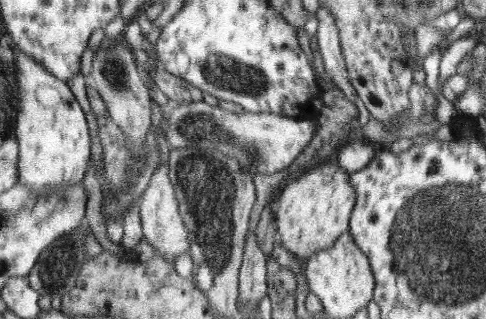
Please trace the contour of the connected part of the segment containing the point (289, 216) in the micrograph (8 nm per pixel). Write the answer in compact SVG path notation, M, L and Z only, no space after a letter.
M334 159L310 168L307 172L300 172L283 184L277 195L275 211L277 243L282 244L285 250L291 251L304 264L308 258L314 257L320 250L330 250L340 236L348 232L351 214L354 212L357 200L358 195L355 187L352 186L351 175Z

